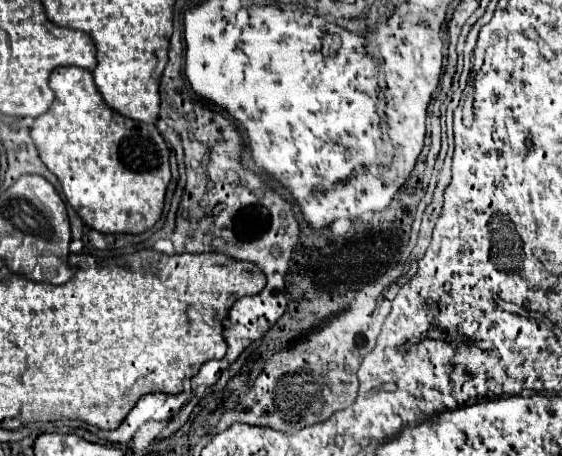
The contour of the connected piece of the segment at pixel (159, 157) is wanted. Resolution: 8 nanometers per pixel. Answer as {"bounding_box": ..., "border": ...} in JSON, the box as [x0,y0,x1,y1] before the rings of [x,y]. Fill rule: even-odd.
{"bounding_box":[30,66,172,234],"border":[[[74,66],[56,68],[50,76],[50,88],[56,94],[56,100],[48,112],[36,118],[30,134],[34,144],[38,144],[42,162],[60,180],[68,204],[78,212],[84,224],[102,234],[142,234],[152,228],[162,216],[164,196],[172,176],[170,148],[166,146],[162,134],[152,124],[130,120],[108,108],[90,70]]]}

